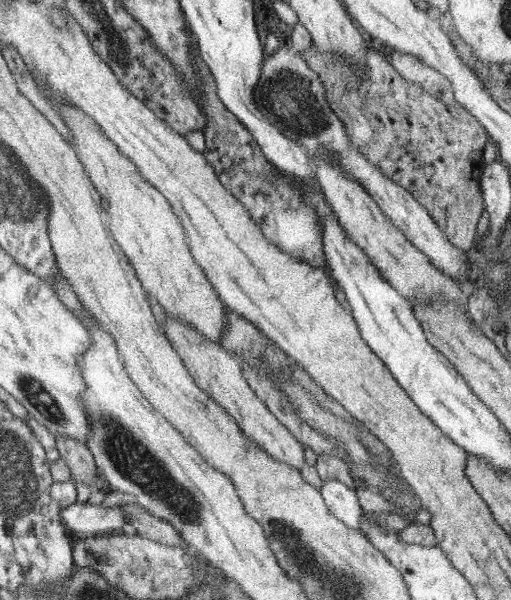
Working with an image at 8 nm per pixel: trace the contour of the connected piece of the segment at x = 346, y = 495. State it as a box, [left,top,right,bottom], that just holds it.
[319,480,362,532]

